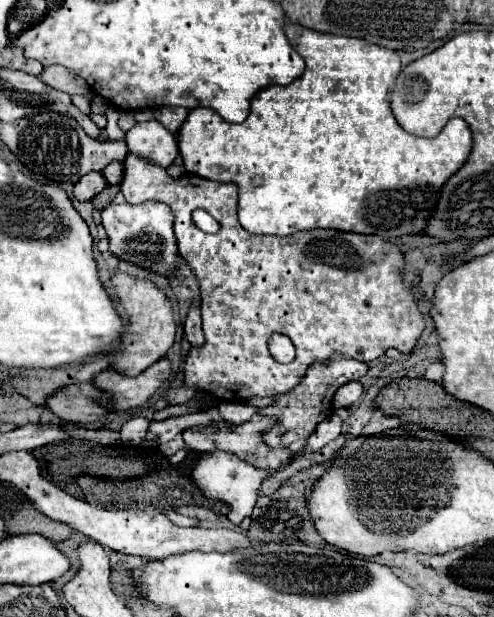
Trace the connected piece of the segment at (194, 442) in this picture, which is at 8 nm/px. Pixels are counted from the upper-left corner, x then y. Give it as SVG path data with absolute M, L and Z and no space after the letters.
M255 414L251 420L247 420L245 424L239 426L225 426L225 424L209 424L209 426L193 426L187 428L183 432L183 440L187 444L187 448L197 450L197 452L207 452L207 450L225 450L225 452L233 452L235 456L239 456L241 460L257 466L257 468L279 468L283 462L287 462L291 458L291 452L287 448L269 448L265 442L261 442L261 430L271 428L275 424L273 418L267 416L259 416Z

